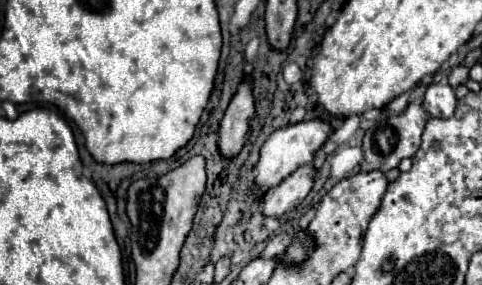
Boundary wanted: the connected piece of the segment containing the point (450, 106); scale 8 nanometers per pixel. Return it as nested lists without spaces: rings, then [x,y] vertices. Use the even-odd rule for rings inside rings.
[[[431,84],[423,96],[423,108],[429,112],[429,116],[435,118],[449,118],[453,116],[457,106],[455,90],[449,84]]]

